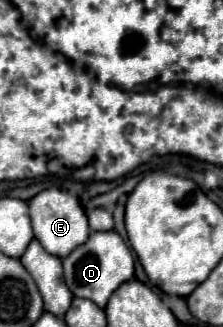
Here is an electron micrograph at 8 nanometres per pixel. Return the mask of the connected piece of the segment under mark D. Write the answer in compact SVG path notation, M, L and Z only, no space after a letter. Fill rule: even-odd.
M91 231L89 239L63 257L65 283L75 297L93 299L101 309L107 305L111 293L125 281L133 279L133 253L117 231Z

